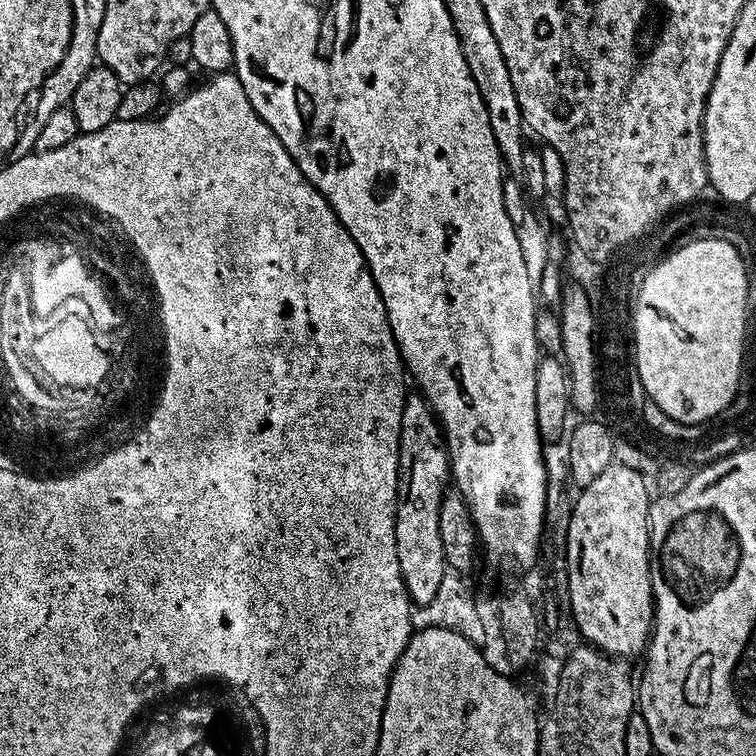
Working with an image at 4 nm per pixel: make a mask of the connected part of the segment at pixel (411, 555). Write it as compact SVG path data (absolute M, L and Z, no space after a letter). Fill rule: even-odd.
M405 395L402 406L402 426L400 427L400 469L398 470L398 490L396 491L396 521L394 538L398 546L398 566L402 566L402 578L406 582L408 597L413 605L419 606L433 601L434 594L441 585L446 571L442 554L442 534L438 531L438 510L442 506L446 489L450 484L448 444L444 440L444 430L432 407L423 395Z

